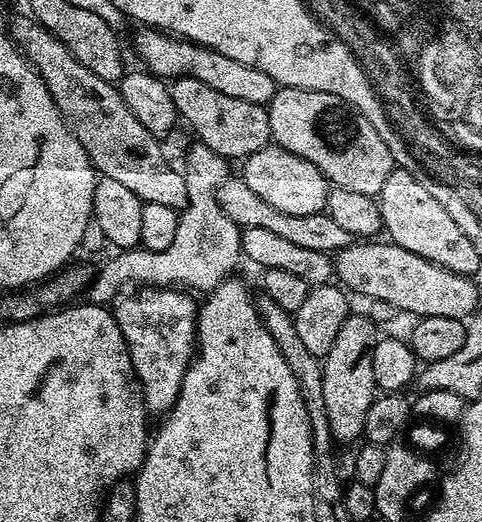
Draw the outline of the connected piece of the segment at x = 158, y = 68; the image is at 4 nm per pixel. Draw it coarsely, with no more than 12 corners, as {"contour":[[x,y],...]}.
{"contour":[[147,26],[136,52],[153,76],[193,76],[229,98],[268,105],[260,68]]}

